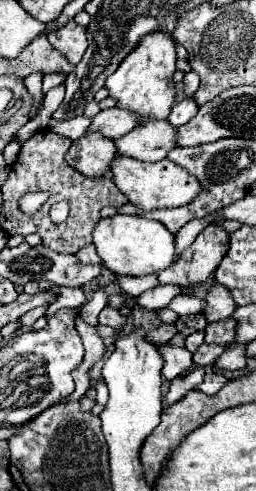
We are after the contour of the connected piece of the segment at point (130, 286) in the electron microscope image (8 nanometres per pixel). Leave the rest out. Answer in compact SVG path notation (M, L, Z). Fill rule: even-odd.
M115 274L115 278L117 278L121 290L125 290L131 296L139 296L145 290L149 290L149 288L153 288L153 286L159 284L155 274L153 276L117 276Z

